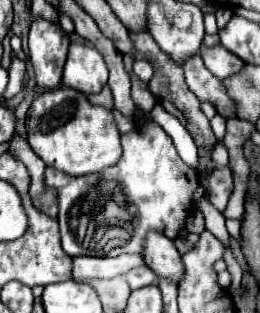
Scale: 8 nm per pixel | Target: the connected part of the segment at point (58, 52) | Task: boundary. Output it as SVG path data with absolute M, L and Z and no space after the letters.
M34 19L30 27L28 57L34 69L34 81L40 91L56 89L62 81L62 69L68 55L68 35L60 25Z

